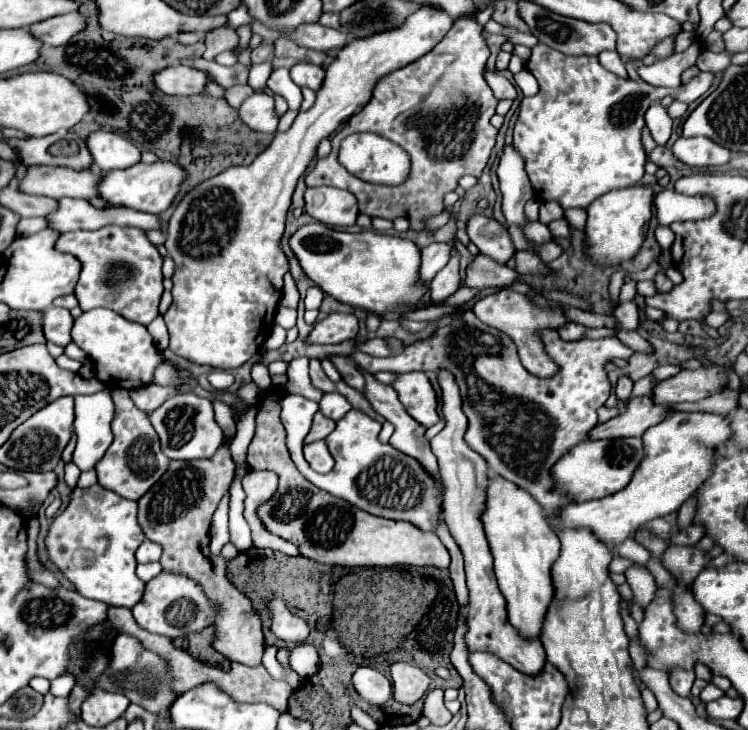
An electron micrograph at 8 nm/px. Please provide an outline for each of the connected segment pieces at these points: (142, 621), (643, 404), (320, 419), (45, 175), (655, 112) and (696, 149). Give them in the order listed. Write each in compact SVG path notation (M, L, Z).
M159 573L155 579L151 579L145 585L143 599L131 611L139 627L165 637L183 637L191 631L199 631L211 625L215 615L215 607L207 601L201 587L195 581L175 573Z
M649 395L629 399L627 409L607 423L597 423L587 439L619 439L619 437L641 437L643 431L661 423L669 413L667 407L651 403Z
M315 415L313 427L311 427L311 433L309 433L309 441L325 439L333 429L335 429L335 421L331 421L331 419L323 417L323 415Z
M27 167L25 177L19 181L19 191L29 195L45 195L53 199L95 197L95 183L99 175L93 171L67 171L67 167Z
M653 103L647 113L645 113L645 125L647 129L651 131L651 137L655 139L657 145L665 145L669 141L669 135L671 135L671 117L667 115L667 109L661 107L659 103Z
M679 137L673 145L673 155L691 167L719 167L731 161L731 151L711 143L707 137Z

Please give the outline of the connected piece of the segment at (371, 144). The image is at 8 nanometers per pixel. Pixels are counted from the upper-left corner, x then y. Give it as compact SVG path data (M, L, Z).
M374 133L349 135L341 143L338 159L351 174L359 179L383 183L383 185L393 185L393 183L403 181L403 177L407 177L407 171L409 171L407 153L401 147L393 145L388 139Z

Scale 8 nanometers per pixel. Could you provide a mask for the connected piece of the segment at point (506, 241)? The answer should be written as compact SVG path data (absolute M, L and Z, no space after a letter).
M473 215L469 219L467 235L469 235L471 243L475 243L479 247L481 255L487 255L501 265L507 265L509 257L513 257L513 253L515 253L507 227L485 215Z

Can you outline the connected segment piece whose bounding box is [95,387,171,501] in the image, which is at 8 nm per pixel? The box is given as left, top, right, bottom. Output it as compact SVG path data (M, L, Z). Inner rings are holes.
M113 389L113 403L115 403L115 419L111 421L113 429L113 443L107 449L105 457L95 465L99 485L117 491L117 495L123 495L125 499L141 499L163 475L163 471L169 469L171 459L161 451L157 433L153 425L149 423L149 415L135 407L135 403L129 397L129 391Z

